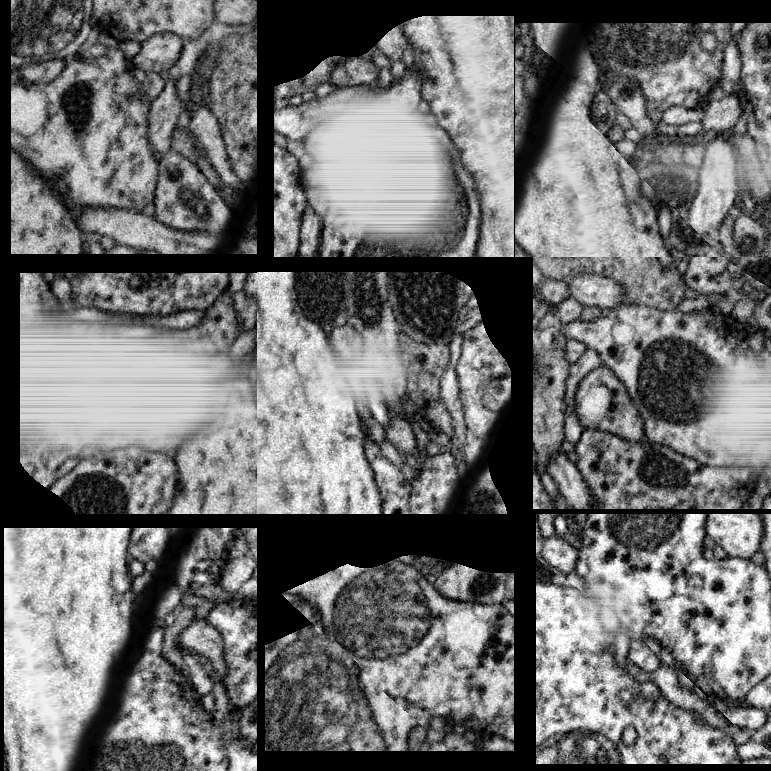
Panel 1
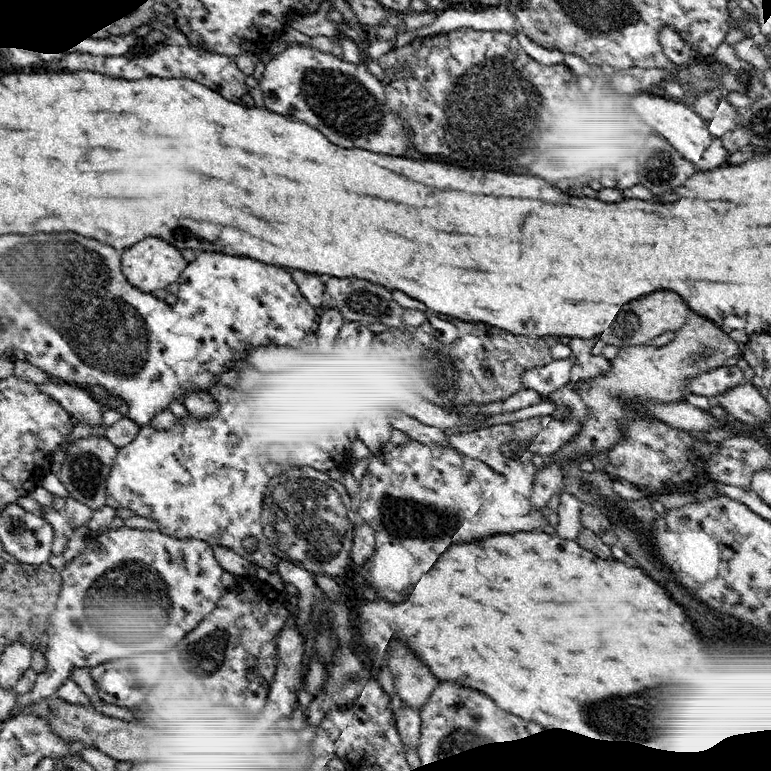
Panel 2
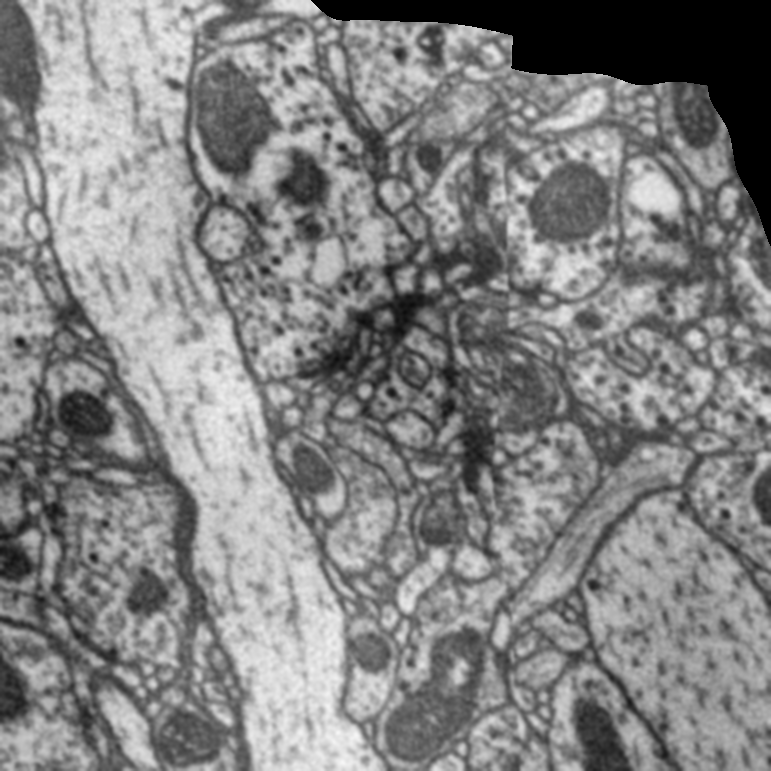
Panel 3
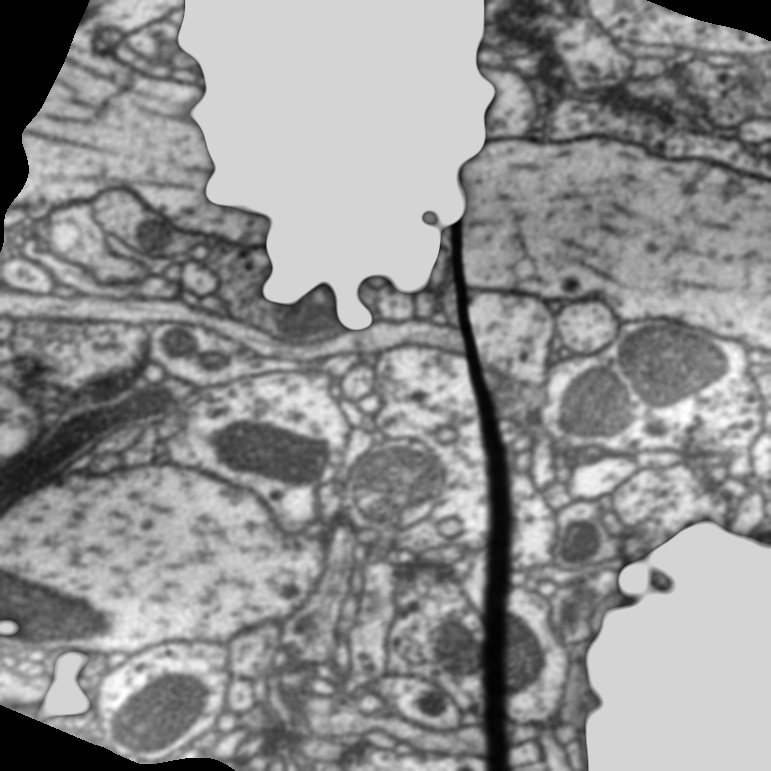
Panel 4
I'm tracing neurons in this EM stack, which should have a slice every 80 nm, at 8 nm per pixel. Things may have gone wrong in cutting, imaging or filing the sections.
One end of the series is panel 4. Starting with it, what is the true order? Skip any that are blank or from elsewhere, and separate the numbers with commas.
4, 2, 1, 3

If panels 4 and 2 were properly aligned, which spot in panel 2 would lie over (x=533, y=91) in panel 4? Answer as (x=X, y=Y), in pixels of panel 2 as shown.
(x=267, y=58)

